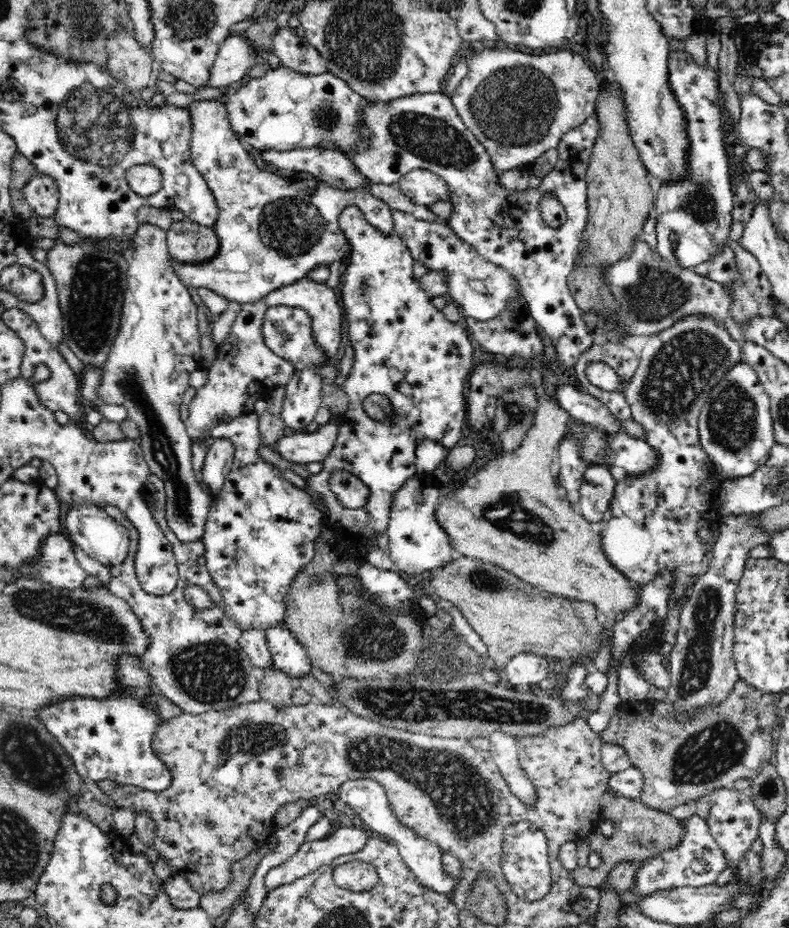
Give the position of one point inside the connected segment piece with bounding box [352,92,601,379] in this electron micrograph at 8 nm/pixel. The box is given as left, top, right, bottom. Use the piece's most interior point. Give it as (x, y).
(424, 131)

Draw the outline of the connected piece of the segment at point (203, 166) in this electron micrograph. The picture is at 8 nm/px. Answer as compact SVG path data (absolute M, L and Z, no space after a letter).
M222 100L192 102L187 107L187 112L191 115L191 161L205 178L217 202L216 228L220 238L220 252L204 265L184 265L171 258L174 272L187 288L206 287L230 302L240 304L258 302L258 299L264 298L270 291L306 278L306 273L318 266L330 266L334 261L349 261L353 257L352 243L339 226L339 217L346 207L358 207L370 222L371 228L383 236L394 233L392 209L382 199L376 198L372 192L330 188L330 185L315 180L314 176L308 180L296 180L296 216L286 214L284 200L294 196L294 186L290 186L284 177L258 168L254 158L242 147L240 139L232 131L227 106Z

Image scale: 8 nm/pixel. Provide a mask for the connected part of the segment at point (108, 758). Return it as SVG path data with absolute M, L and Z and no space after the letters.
M130 658L130 662L122 662L122 675L118 675L118 677L122 679L122 689L124 689L122 694L116 692L114 696L104 700L94 700L94 698L88 697L64 698L58 704L38 710L39 717L44 721L49 733L54 735L68 751L77 767L77 773L84 780L98 782L114 779L122 786L132 785L154 792L166 790L173 777L172 771L157 757L157 754L154 754L154 749L151 747L154 732L162 722L158 720L158 716L155 716L154 712L145 708L145 704L143 704L143 694L150 689L155 689L153 678L148 672L146 664L143 662L142 666L138 666L138 662L134 662L134 658Z

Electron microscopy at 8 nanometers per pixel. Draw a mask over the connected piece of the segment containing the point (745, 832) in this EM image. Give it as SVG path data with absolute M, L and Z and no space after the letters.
M734 787L718 788L712 791L707 798L710 804L710 812L706 822L710 834L723 850L727 866L738 867L740 856L750 850L755 838L759 838L760 811L756 809L754 801L750 799L747 792L738 791Z

